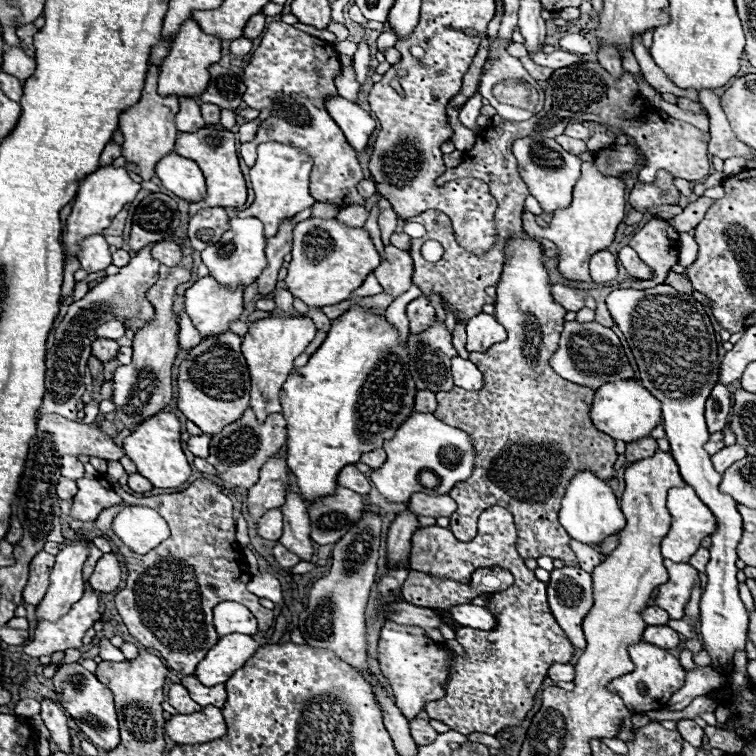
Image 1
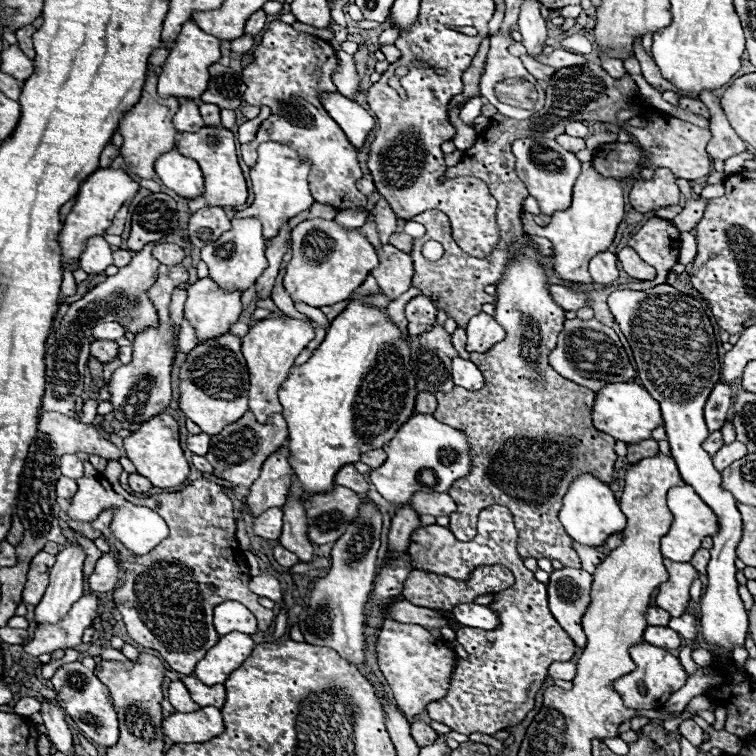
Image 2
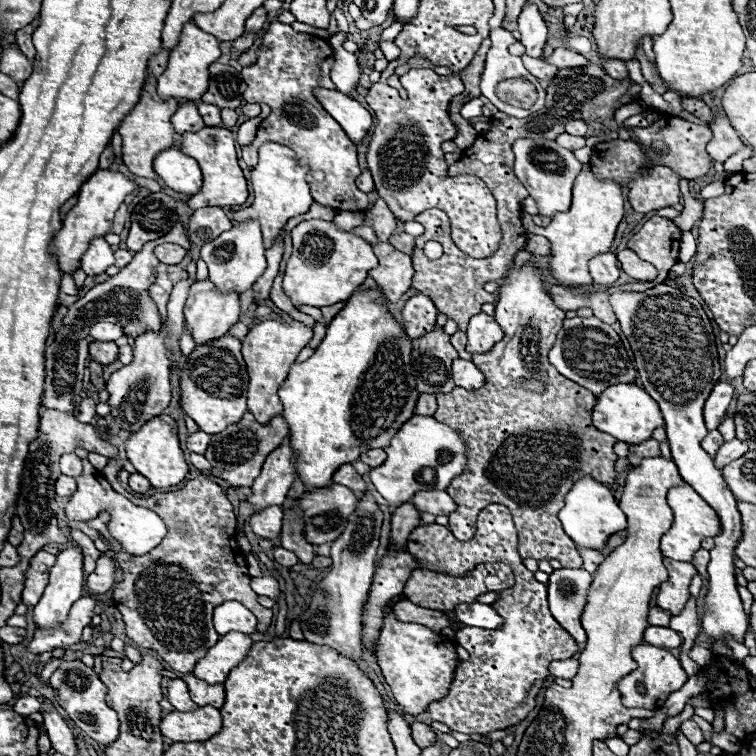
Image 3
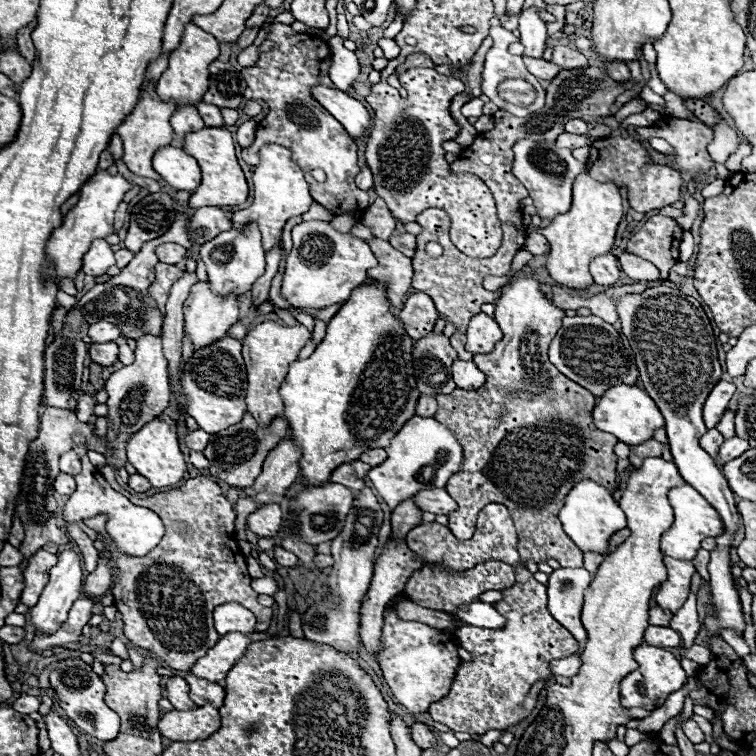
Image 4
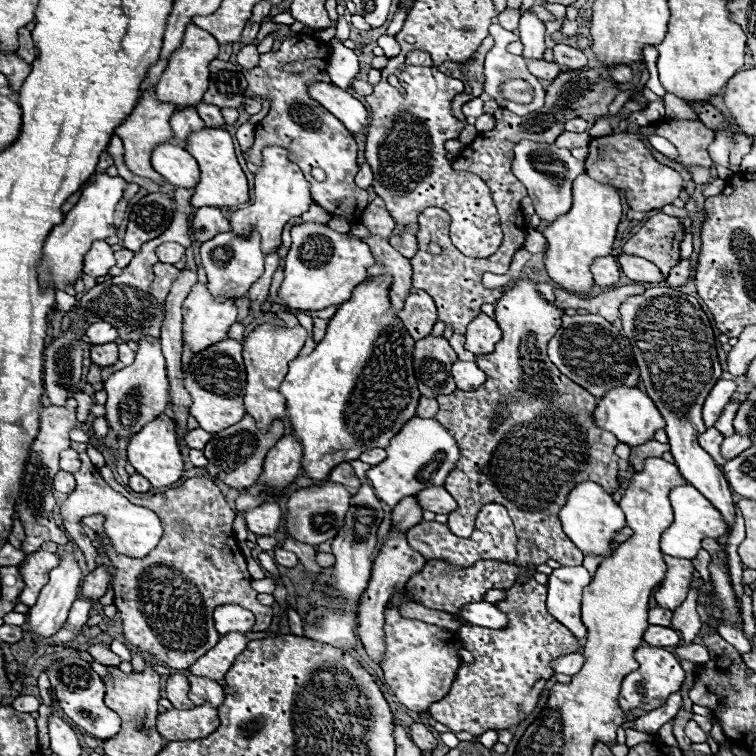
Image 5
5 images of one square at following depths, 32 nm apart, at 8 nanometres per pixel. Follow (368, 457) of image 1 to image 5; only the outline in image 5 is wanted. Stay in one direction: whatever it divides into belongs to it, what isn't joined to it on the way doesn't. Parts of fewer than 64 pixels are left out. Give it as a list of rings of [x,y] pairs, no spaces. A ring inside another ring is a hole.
[[[372,448],[372,450],[366,450],[366,452],[360,454],[360,460],[364,460],[370,466],[380,464],[384,458],[386,458],[386,452],[382,448]]]

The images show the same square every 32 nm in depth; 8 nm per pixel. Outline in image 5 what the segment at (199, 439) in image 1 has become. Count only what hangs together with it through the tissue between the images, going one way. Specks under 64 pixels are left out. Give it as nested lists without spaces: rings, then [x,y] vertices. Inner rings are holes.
[[[194,428],[194,430],[190,430],[188,434],[186,434],[186,444],[188,444],[188,448],[196,448],[196,450],[202,450],[204,446],[206,446],[206,442],[210,440],[210,434],[208,432],[204,432],[202,428]]]

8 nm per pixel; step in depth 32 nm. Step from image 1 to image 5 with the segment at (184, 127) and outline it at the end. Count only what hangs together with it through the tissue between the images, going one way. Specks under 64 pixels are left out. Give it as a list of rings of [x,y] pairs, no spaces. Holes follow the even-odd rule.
[[[188,106],[188,108],[182,108],[178,112],[174,112],[174,116],[170,118],[170,126],[174,130],[174,136],[184,142],[188,134],[192,132],[198,132],[200,128],[204,128],[206,124],[202,122],[202,118],[198,116],[196,108],[194,106]]]

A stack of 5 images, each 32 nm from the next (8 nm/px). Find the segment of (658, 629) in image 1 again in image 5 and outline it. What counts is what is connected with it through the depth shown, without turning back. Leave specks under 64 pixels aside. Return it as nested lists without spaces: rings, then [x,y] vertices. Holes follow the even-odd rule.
[[[648,626],[648,630],[644,632],[644,642],[650,646],[668,648],[668,646],[678,646],[680,636],[676,630],[666,628],[666,626]]]

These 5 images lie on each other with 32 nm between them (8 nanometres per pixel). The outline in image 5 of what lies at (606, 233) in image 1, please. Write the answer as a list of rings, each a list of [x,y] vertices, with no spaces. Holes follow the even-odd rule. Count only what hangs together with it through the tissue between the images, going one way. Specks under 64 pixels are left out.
[[[580,174],[574,180],[574,204],[568,214],[560,216],[552,222],[542,234],[548,240],[548,248],[544,252],[544,264],[548,276],[562,288],[576,294],[588,294],[594,286],[590,266],[592,260],[600,256],[608,256],[612,252],[616,226],[622,216],[622,204],[618,190],[608,184],[594,182],[588,174]]]

